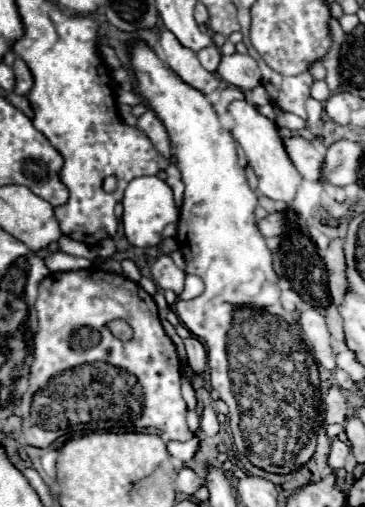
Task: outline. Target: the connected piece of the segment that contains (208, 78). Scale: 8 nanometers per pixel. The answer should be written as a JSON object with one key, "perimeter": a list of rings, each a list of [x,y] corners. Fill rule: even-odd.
{"perimeter":[[[162,28],[160,36],[158,36],[158,42],[160,42],[162,52],[164,52],[164,62],[186,84],[190,84],[192,88],[200,90],[202,94],[208,94],[208,92],[218,88],[220,82],[216,78],[216,74],[204,70],[202,64],[198,62],[196,52],[186,50],[186,46],[182,46],[178,42],[178,38],[174,38],[174,34],[170,34],[170,30]]]}

